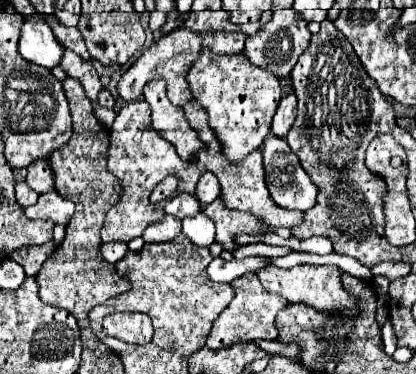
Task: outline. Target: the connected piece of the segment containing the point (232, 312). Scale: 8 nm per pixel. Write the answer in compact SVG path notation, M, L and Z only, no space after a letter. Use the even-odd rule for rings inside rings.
M248 273L248 275L242 275L240 279L234 279L232 287L234 287L234 299L220 313L220 317L214 321L214 327L212 327L208 341L206 341L206 347L212 351L220 351L220 349L230 347L234 343L244 343L244 341L254 341L254 339L276 339L278 329L274 327L274 317L288 301L280 295L268 293L260 285L260 281L254 273Z

